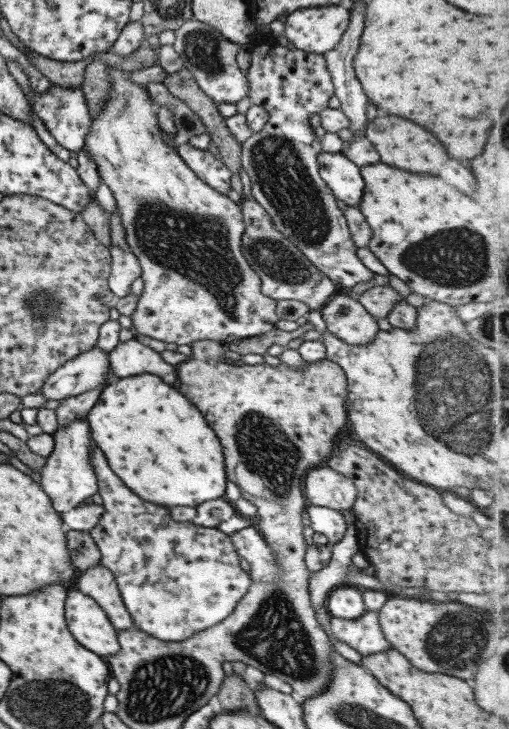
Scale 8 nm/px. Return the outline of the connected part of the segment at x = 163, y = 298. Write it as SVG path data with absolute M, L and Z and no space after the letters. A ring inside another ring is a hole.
M111 67L108 68L108 81L110 82L108 97L101 103L101 110L97 112L97 116L93 116L91 126L81 149L93 160L101 182L111 191L116 202L116 211L119 213L121 224L123 225L125 240L128 246L127 249L137 258L140 266L140 278L144 289L138 296L135 310L130 316L134 328L130 330L134 334L142 334L161 342L181 346L181 344L189 345L198 340L213 340L224 344L226 342L233 343L234 340L260 337L261 334L265 334L265 332L276 328L276 322L279 320L277 315L275 315L275 311L273 311L276 301L261 294L260 278L256 272L253 272L253 269L243 259L240 252L240 238L244 231L244 226L239 204L234 203L227 195L213 190L213 188L207 186L202 180L199 180L187 164L181 160L175 148L163 142L159 135L161 129L157 125L157 118L155 118L158 108L156 104L153 104L145 86L132 82L127 71L112 69Z

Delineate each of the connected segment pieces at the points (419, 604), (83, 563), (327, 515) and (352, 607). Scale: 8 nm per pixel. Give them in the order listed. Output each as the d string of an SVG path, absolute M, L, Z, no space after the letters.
M389 594L377 615L378 625L384 634L384 639L390 644L391 648L400 652L410 662L411 666L426 673L451 675L468 683L476 673L476 665L481 661L484 655L483 648L492 634L492 630L488 626L489 612L485 606L469 608L467 605L463 606L463 604L457 603L457 601L436 603Z
M66 530L65 536L70 564L74 569L84 571L98 564L100 552L87 532Z
M307 505L304 513L313 532L322 534L327 538L327 543L324 546L331 547L338 540L342 540L342 536L346 532L346 524L340 511L322 506Z
M351 586L333 588L325 600L327 614L347 620L358 619L366 611L360 590Z

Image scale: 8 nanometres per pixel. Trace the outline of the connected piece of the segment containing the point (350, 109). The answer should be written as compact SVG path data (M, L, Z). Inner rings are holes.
M356 1L355 4L353 4L351 16L349 16L349 26L347 26L347 30L343 32L343 36L341 36L339 43L333 48L333 50L329 50L329 52L325 52L322 55L324 57L325 66L330 74L333 86L333 96L338 98L338 101L340 102L339 110L341 110L343 115L347 116L347 119L349 119L349 127L347 129L352 131L355 130L354 136L349 141L364 136L362 130L363 126L365 126L365 122L367 122L367 120L365 120L367 98L365 98L365 94L363 94L359 82L355 80L355 76L353 76L353 68L351 68L351 60L353 60L353 56L355 56L355 52L357 52L357 42L359 42L361 30L363 30L363 4Z

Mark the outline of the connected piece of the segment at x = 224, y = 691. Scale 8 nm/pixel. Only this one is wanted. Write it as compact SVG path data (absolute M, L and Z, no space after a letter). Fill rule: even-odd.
M224 675L216 696L220 702L221 712L249 709L256 706L256 698L240 675Z

